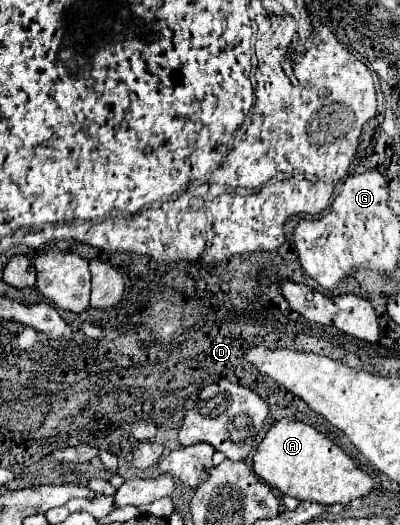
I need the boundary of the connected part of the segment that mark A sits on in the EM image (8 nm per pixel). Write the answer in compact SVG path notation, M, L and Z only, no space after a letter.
M282 419L276 421L254 453L254 473L282 495L292 495L298 501L314 501L320 505L348 505L356 497L366 497L372 491L372 477L358 469L332 439L318 433L314 427Z

